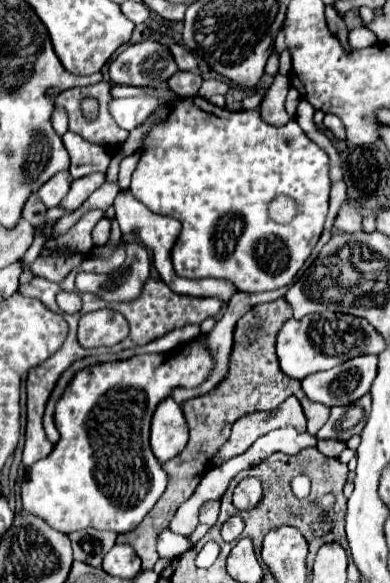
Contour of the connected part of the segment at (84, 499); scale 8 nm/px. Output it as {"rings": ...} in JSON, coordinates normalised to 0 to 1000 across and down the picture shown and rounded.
{"rings":[[[500,578],[490,585],[479,585],[474,592],[454,592],[454,599],[433,602],[433,605],[408,605],[408,609],[346,609],[336,616],[321,616],[321,619],[290,619],[290,623],[254,623],[254,626],[238,626],[238,630],[223,630],[213,636],[203,636],[182,657],[172,660],[167,674],[156,678],[156,684],[146,688],[146,698],[141,698],[141,732],[151,739],[151,760],[141,763],[136,777],[105,791],[95,791],[90,798],[69,801],[64,804],[64,815],[59,815],[59,825],[54,825],[54,863],[59,863],[59,873],[74,877],[74,880],[90,880],[100,883],[105,890],[115,890],[131,904],[141,904],[146,911],[162,911],[162,914],[182,914],[182,911],[203,911],[203,907],[223,907],[223,904],[238,904],[238,907],[279,907],[279,911],[295,911],[295,914],[326,914],[326,911],[341,911],[362,894],[367,887],[392,873],[392,866],[403,863],[403,856],[418,849],[423,835],[428,835],[428,811],[413,804],[413,794],[403,791],[403,784],[392,780],[387,774],[387,763],[382,763],[382,732],[387,732],[387,715],[403,702],[403,695],[428,684],[438,678],[444,667],[454,664],[474,664],[474,667],[495,667],[505,660],[515,660],[521,654],[531,654],[536,640],[546,636],[551,630],[551,616],[536,602],[536,595],[526,592],[526,578]]]}

